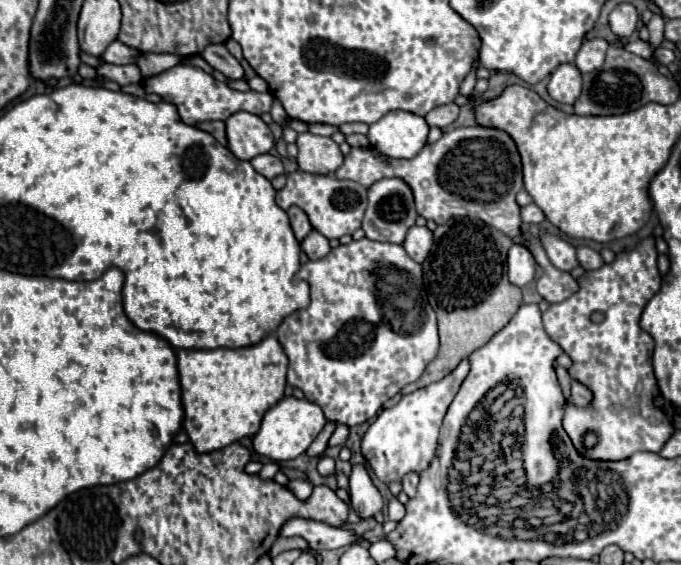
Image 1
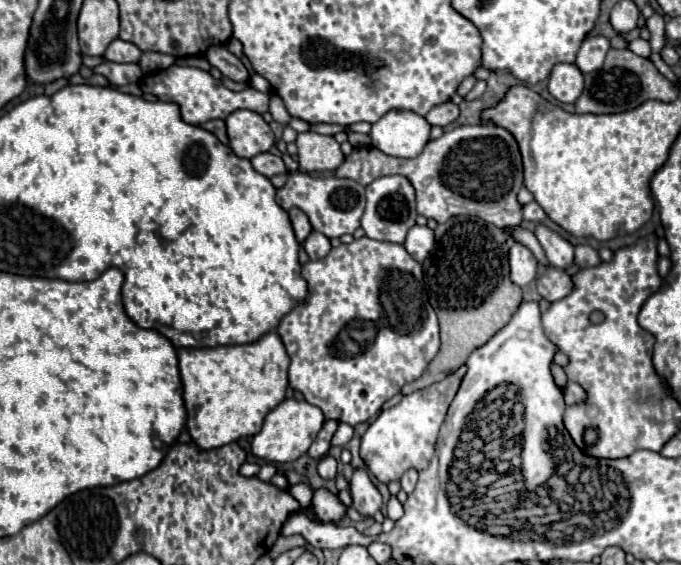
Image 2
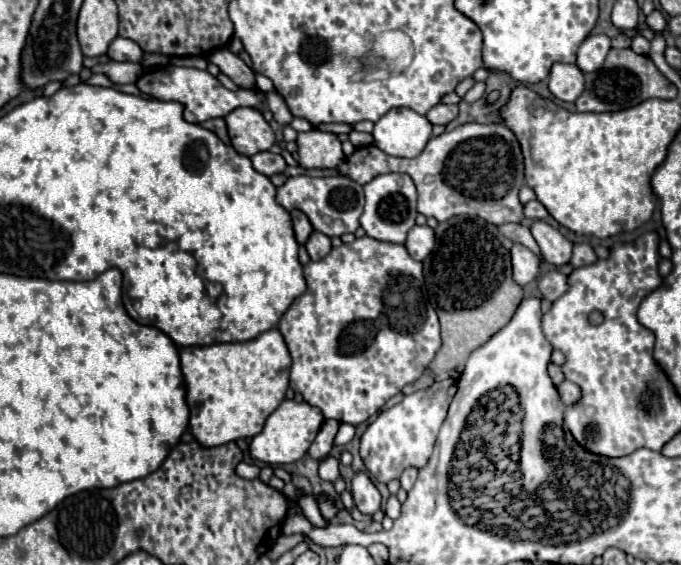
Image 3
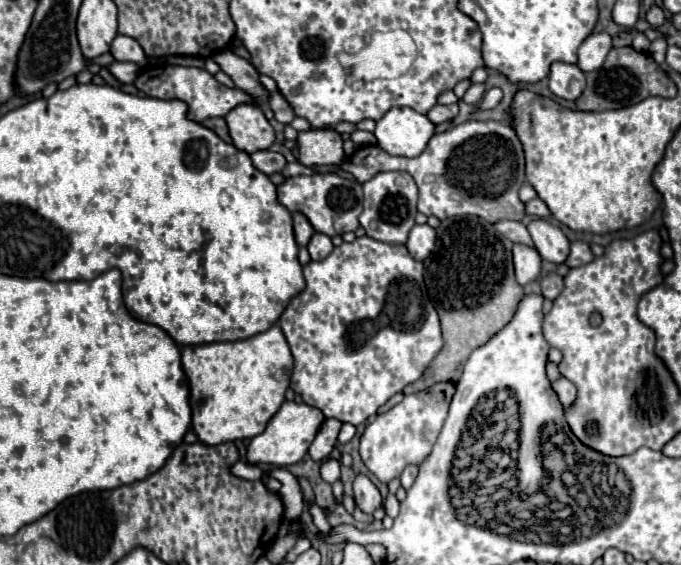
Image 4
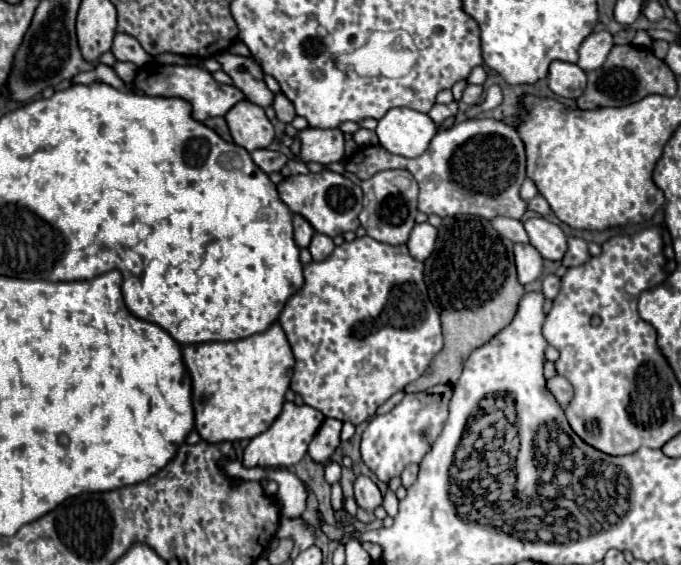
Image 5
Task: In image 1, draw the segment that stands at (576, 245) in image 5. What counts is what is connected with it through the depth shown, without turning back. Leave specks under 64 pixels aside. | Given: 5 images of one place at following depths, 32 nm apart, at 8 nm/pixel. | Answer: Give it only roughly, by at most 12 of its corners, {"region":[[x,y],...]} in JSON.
{"region":[[582,246],[578,262],[584,270],[604,266],[602,256],[596,250]]}

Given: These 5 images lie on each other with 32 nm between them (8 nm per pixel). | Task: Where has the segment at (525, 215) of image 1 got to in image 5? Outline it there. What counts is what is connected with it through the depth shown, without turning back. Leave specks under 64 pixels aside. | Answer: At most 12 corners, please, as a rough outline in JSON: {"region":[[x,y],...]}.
{"region":[[542,196],[528,202],[528,210],[548,216],[550,206]]}

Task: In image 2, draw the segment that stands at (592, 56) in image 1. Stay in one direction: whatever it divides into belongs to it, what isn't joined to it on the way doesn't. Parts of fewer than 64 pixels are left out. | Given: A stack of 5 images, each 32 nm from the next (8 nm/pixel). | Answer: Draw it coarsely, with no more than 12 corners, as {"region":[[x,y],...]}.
{"region":[[586,38],[576,56],[580,72],[602,68],[610,42]]}

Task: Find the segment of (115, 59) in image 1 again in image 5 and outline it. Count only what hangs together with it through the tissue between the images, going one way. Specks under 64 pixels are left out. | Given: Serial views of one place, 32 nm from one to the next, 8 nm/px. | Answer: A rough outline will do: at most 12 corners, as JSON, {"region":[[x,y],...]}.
{"region":[[116,34],[112,54],[120,62],[136,66],[152,58],[136,38]]}

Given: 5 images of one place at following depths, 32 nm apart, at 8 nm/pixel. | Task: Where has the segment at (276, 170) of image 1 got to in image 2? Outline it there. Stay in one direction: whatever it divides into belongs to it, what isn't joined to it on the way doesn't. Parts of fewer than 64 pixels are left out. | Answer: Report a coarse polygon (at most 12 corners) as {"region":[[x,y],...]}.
{"region":[[270,152],[254,156],[254,170],[266,178],[286,172],[282,158]]}

